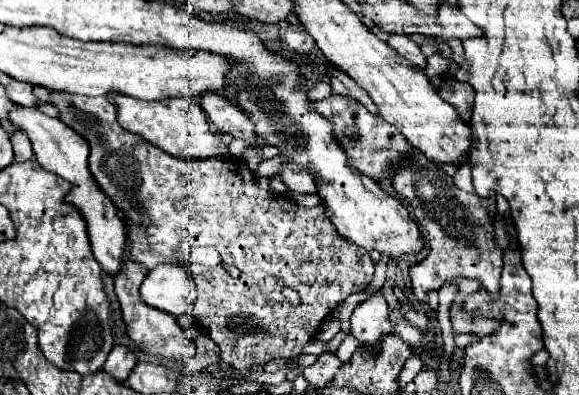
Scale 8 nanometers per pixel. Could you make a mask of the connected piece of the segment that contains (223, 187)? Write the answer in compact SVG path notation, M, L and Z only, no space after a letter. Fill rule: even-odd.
M48 91L52 105L58 109L58 117L78 135L90 143L90 171L96 183L110 195L114 205L130 221L132 257L152 271L158 263L182 263L192 273L196 285L196 303L192 317L208 329L210 337L222 351L222 361L238 371L246 371L252 365L266 365L272 359L292 359L302 353L302 347L318 333L320 323L335 310L337 304L352 291L362 291L374 277L374 263L368 251L348 243L334 231L330 219L322 211L322 205L302 209L294 201L264 191L256 185L254 173L244 161L238 159L196 159L186 161L170 155L136 133L124 131L116 121L116 107L102 97L74 95L66 91ZM194 247L214 247L226 265L236 265L240 277L232 279L222 265L206 267L192 263ZM288 285L300 293L302 305L292 309L284 301L280 289Z

